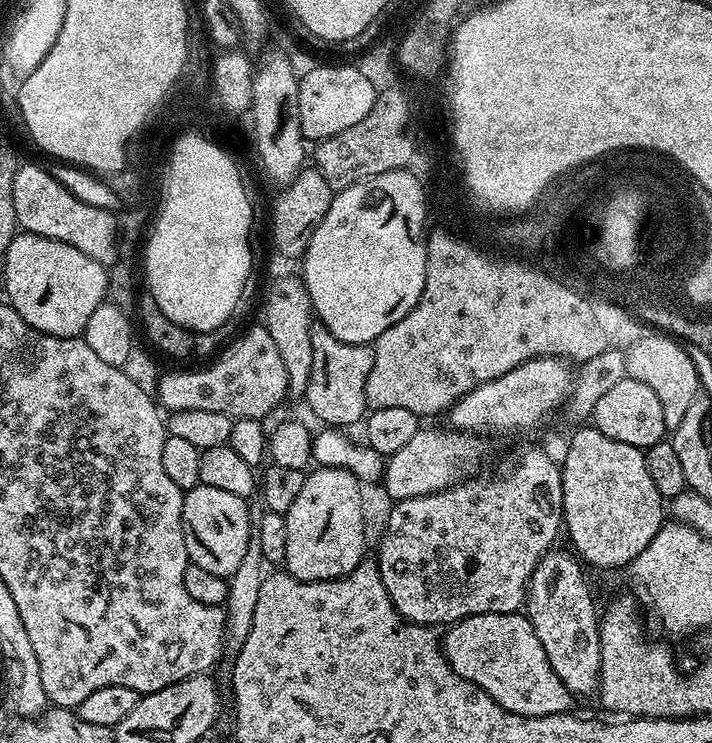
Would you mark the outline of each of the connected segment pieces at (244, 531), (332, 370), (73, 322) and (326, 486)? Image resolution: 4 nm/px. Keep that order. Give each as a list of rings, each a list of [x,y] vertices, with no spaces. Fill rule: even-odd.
[[[201,483],[187,489],[182,506],[182,526],[189,561],[202,566],[202,570],[210,570],[210,574],[230,578],[234,570],[238,570],[250,542],[249,509],[250,504],[245,497],[230,494],[227,490]]]
[[[313,323],[310,330],[310,347],[314,349],[314,367],[310,370],[310,382],[304,391],[308,408],[324,426],[359,425],[365,419],[366,378],[370,378],[370,366],[374,366],[374,354],[367,344],[342,342],[326,330],[322,323]]]
[[[21,231],[14,237],[2,264],[7,303],[18,310],[34,330],[51,336],[79,337],[86,322],[90,322],[90,314],[105,303],[108,295],[105,265],[86,258],[82,250],[74,250],[74,246],[66,246],[66,242],[35,236],[32,232]]]
[[[314,468],[305,475],[298,498],[294,498],[290,510],[284,513],[286,554],[283,567],[302,582],[337,580],[353,572],[366,558],[364,496],[360,493],[359,478],[345,468]]]

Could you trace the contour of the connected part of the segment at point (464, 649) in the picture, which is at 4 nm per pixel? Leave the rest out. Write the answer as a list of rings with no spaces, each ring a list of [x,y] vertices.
[[[523,611],[487,612],[458,620],[443,633],[442,647],[450,666],[462,678],[474,682],[498,706],[519,716],[545,716],[567,712],[574,695],[554,674],[534,626]]]

